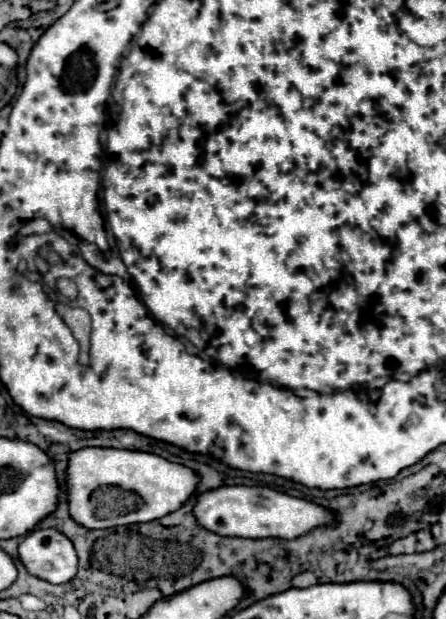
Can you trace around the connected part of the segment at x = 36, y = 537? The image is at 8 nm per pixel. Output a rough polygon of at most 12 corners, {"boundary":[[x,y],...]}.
{"boundary":[[31,530],[17,548],[29,574],[65,584],[77,572],[67,536]]}

